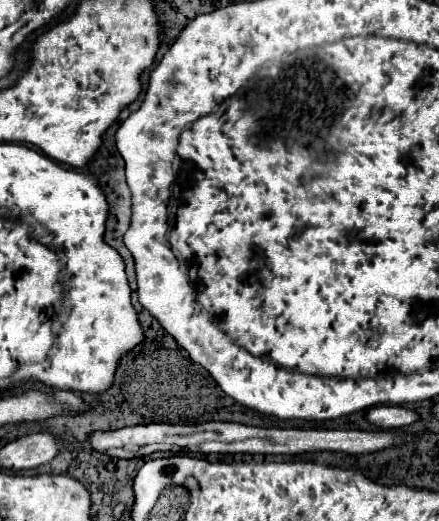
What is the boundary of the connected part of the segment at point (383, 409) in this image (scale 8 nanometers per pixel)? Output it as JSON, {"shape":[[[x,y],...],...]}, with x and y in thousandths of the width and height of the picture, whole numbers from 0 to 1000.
{"shape":[[[856,779],[856,783],[838,787],[834,802],[866,821],[893,825],[893,821],[916,821],[916,818],[943,814],[957,802],[957,795],[925,779]]]}

